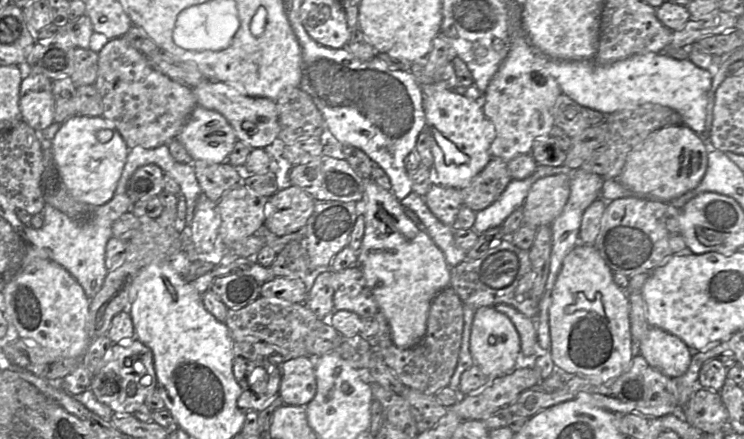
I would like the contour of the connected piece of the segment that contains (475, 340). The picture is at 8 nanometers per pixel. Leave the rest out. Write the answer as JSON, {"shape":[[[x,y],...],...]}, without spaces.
{"shape":[[[494,307],[476,309],[471,327],[470,353],[474,364],[490,380],[513,371],[522,361],[520,337],[514,324]]]}

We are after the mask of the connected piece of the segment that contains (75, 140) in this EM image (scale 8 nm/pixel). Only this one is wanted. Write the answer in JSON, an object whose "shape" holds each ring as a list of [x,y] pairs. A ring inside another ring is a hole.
{"shape":[[[71,116],[61,124],[61,127],[53,137],[52,147],[54,159],[62,179],[76,200],[94,206],[100,206],[112,199],[129,153],[129,147],[125,139],[121,136],[112,120],[104,116]],[[102,129],[110,129],[113,132],[111,139],[106,142],[102,142],[98,138],[98,132]]]}

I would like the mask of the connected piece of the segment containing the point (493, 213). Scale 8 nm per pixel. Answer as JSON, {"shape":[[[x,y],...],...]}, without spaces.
{"shape":[[[537,164],[531,176],[523,180],[512,179],[495,202],[476,212],[473,230],[481,234],[489,229],[500,227],[512,212],[522,207],[532,184],[539,178],[557,174],[571,177],[574,171],[565,165],[552,167]]]}

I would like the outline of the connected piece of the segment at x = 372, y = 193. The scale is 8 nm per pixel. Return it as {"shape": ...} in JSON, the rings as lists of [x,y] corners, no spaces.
{"shape":[[[365,178],[361,213],[365,218],[365,232],[358,251],[358,265],[381,312],[388,320],[395,345],[401,349],[416,346],[425,336],[430,305],[434,297],[450,287],[450,270],[443,252],[422,228],[418,228],[404,213],[401,202],[391,191],[378,186],[371,178]]]}

